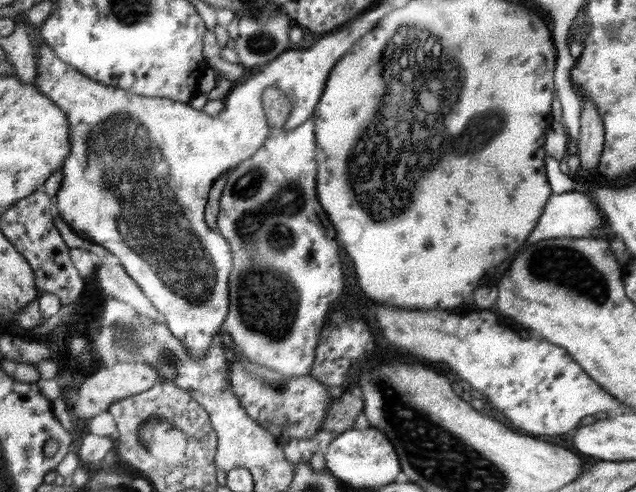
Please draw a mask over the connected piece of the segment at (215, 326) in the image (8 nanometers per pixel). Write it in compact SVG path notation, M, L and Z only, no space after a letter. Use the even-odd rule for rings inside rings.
M375 17L353 19L341 31L321 37L313 47L303 51L284 51L257 75L233 85L225 98L226 107L215 117L193 109L188 103L167 98L147 98L135 95L133 91L93 81L61 61L44 42L37 26L31 25L27 19L25 25L27 32L32 28L37 30L36 53L39 63L34 84L63 111L69 122L70 152L61 167L63 179L56 193L56 213L81 239L108 249L120 259L127 275L133 278L157 311L162 313L170 332L183 342L187 356L199 361L209 351L228 314L228 279L233 269L230 243L218 230L209 229L203 221L203 211L213 183L221 174L249 159L267 141L270 129L261 104L263 90L273 85L290 97L292 110L283 124L284 129L291 130L305 123L320 102L333 65L355 41L375 29ZM189 219L195 219L195 227L189 223Z

